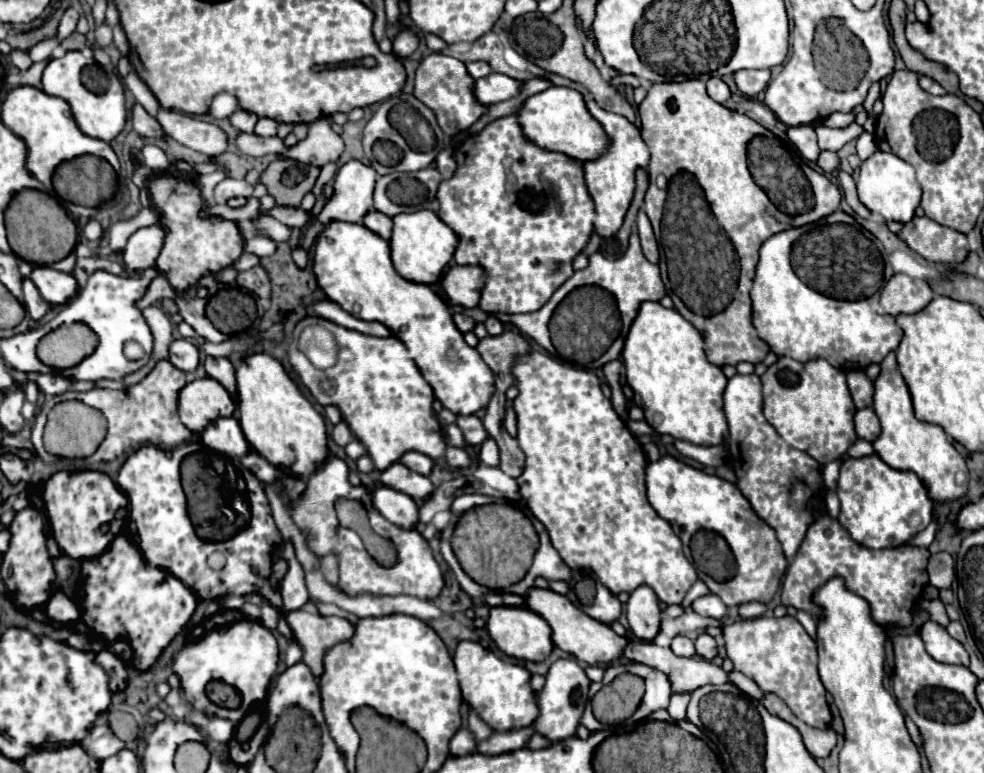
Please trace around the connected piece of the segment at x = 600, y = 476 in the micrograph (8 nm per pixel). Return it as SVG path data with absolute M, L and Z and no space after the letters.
M532 350L526 356L520 356L514 364L514 376L518 380L518 398L514 400L514 410L518 416L518 444L526 454L526 468L524 472L518 476L518 486L520 486L520 494L526 500L528 508L532 510L532 514L548 528L552 546L558 550L558 554L562 556L562 560L578 572L586 572L594 578L598 578L612 594L620 594L620 592L634 592L638 586L648 584L654 588L654 592L658 594L658 598L666 604L680 604L682 598L686 596L686 592L690 590L690 586L698 580L694 566L684 558L682 554L682 542L680 538L674 534L672 526L660 518L656 514L656 510L650 506L648 498L646 498L646 452L642 448L642 444L634 438L634 434L626 428L624 420L616 414L616 410L612 408L612 402L602 394L600 390L600 380L598 376L591 370L582 367L575 367L549 354Z

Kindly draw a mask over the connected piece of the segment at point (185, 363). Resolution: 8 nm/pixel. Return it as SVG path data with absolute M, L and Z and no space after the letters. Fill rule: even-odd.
M180 338L170 344L168 360L182 372L194 372L200 364L200 352L192 342L188 342L186 338Z

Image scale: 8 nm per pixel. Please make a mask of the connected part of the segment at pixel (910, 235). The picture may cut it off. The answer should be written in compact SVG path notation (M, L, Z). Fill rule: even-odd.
M914 216L908 224L904 224L902 232L898 234L914 252L924 256L932 262L962 262L968 254L966 236L940 226L938 222L922 216Z

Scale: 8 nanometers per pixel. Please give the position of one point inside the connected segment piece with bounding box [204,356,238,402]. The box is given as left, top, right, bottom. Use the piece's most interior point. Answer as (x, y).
(221, 369)

